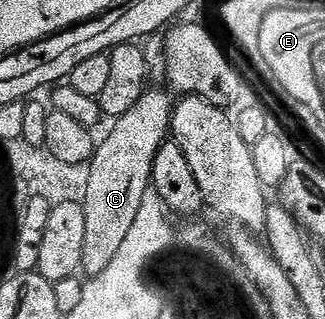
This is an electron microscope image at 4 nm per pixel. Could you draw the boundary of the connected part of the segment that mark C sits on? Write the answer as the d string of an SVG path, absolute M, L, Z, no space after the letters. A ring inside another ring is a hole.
M149 89L147 94L126 112L126 116L115 119L111 123L112 131L104 138L104 143L95 147L92 161L88 163L90 180L86 184L86 196L82 203L86 212L86 237L82 248L82 270L85 275L96 275L113 260L118 248L125 243L134 220L137 219L138 208L142 203L142 196L148 186L152 185L152 169L154 168L154 156L158 156L158 148L162 148L164 142L169 141L170 127L172 125L172 113L174 98L171 98L164 90Z

